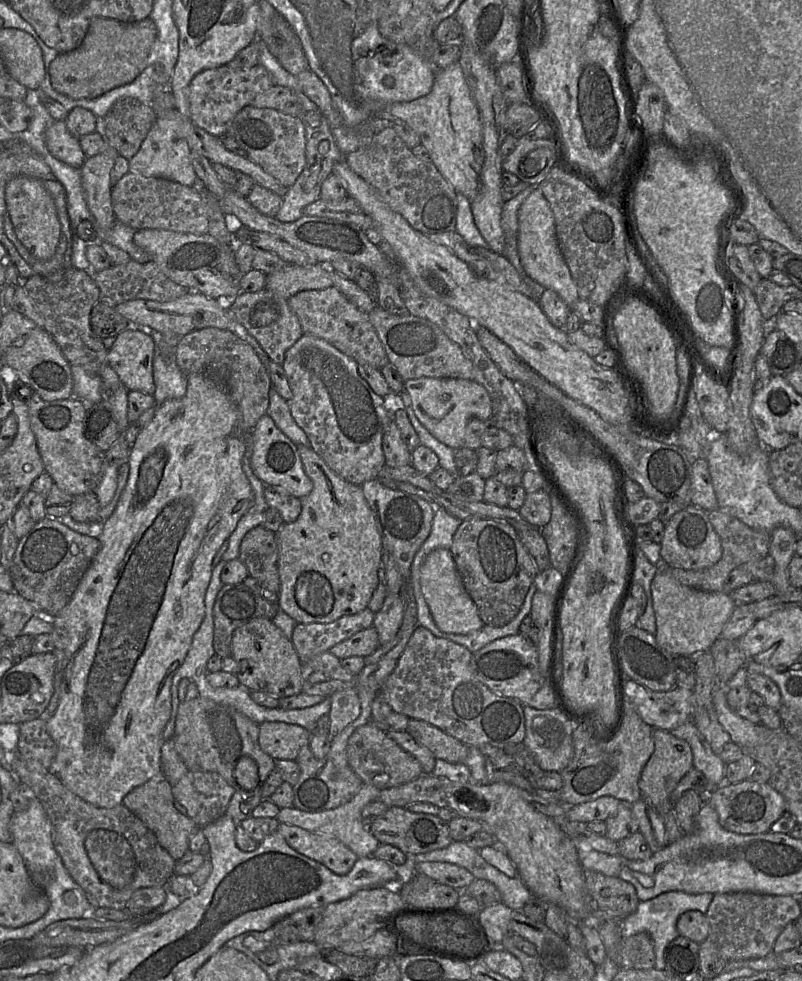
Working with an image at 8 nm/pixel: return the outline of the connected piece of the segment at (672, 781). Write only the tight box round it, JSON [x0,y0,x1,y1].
[639,729,694,844]

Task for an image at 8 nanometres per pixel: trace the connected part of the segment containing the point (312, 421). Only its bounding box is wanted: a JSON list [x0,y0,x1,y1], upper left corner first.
[282,334,392,486]

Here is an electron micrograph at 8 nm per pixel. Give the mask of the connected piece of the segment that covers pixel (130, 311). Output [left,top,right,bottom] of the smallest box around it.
[115,292,269,366]

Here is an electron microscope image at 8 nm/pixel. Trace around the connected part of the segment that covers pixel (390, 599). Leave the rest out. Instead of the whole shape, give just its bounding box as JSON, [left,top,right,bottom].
[375,594,406,645]

